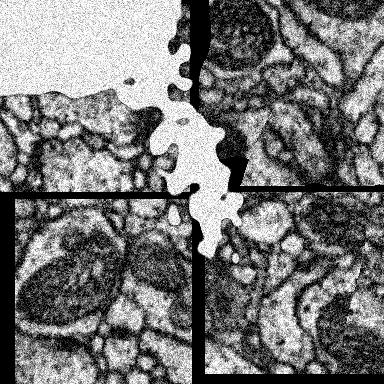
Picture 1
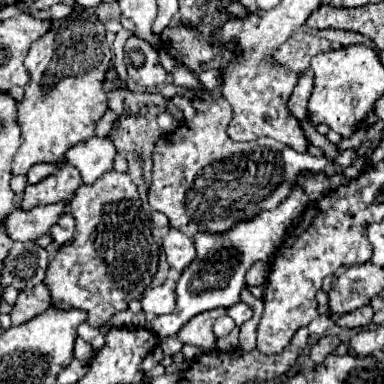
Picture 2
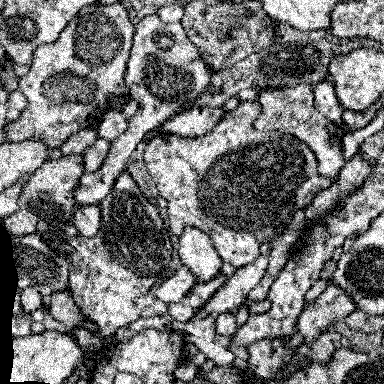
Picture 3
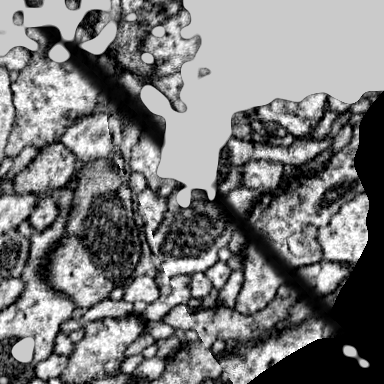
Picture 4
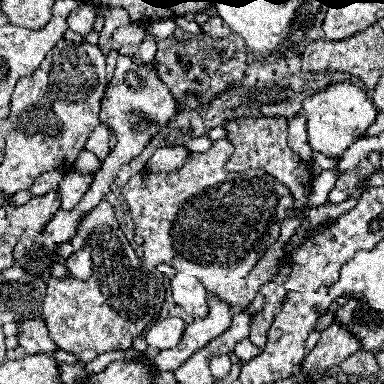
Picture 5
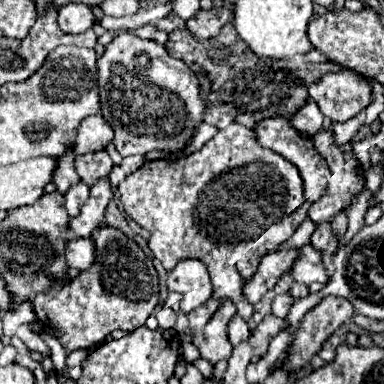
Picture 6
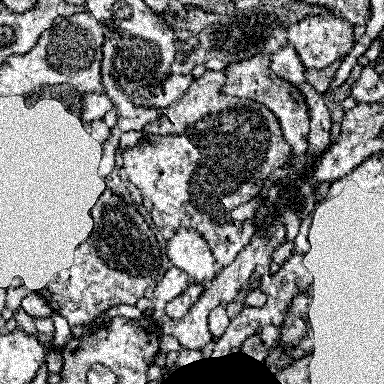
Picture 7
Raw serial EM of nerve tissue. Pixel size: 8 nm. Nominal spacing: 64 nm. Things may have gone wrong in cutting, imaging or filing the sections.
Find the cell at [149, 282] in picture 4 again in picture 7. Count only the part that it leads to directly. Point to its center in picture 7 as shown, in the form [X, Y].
[171, 285]

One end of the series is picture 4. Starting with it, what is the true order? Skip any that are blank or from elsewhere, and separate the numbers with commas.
4, 2, 5, 3, 7, 6, 1

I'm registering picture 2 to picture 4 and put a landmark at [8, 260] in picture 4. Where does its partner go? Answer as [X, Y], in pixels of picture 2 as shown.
[26, 267]

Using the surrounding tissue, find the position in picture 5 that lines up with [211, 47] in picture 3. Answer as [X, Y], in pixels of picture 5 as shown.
[187, 87]

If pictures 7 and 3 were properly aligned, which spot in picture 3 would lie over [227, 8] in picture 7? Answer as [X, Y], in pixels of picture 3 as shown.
[272, 42]

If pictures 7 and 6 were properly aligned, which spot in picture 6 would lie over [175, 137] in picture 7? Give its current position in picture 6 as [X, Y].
[174, 162]

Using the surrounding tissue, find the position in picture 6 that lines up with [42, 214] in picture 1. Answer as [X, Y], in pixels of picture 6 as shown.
[177, 37]

